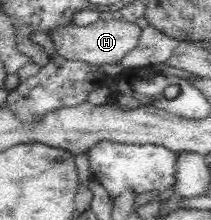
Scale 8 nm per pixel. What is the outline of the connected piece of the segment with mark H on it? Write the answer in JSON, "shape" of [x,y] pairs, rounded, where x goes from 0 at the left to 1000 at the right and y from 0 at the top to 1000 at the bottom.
{"shape":[[[474,86],[436,114],[351,114],[346,105],[275,114],[237,141],[218,141],[218,164],[246,182],[265,250],[318,273],[379,273],[483,300],[493,286],[564,286],[607,232],[626,232],[645,214],[664,141],[668,132],[645,100]]]}

